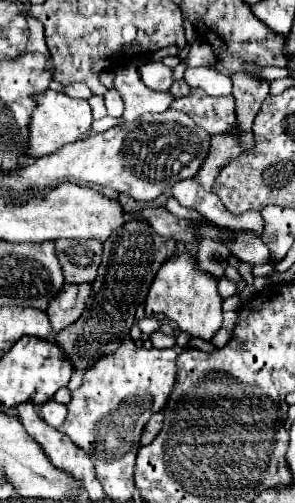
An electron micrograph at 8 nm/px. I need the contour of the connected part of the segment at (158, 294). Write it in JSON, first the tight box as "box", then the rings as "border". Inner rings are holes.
{"box":[145,255,223,341],"border":[[[175,255],[171,261],[165,261],[153,279],[147,299],[145,299],[145,315],[165,315],[169,321],[175,321],[179,331],[211,341],[215,333],[221,329],[223,313],[221,313],[221,297],[217,293],[217,281],[209,273],[201,273],[195,269],[193,255]]]}

